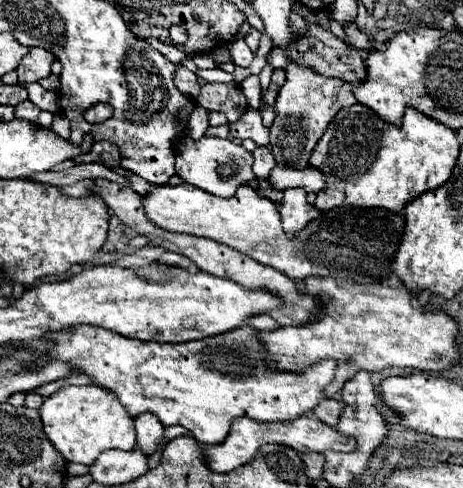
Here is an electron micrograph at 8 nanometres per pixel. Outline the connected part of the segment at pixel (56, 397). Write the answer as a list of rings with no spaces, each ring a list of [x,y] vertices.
[[[64,386],[44,398],[38,412],[48,440],[68,462],[90,466],[104,450],[134,450],[136,446],[136,432],[132,430],[134,420],[124,414],[124,406],[120,406],[108,390],[96,390],[96,386]]]

